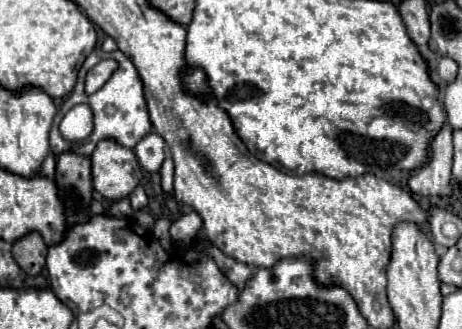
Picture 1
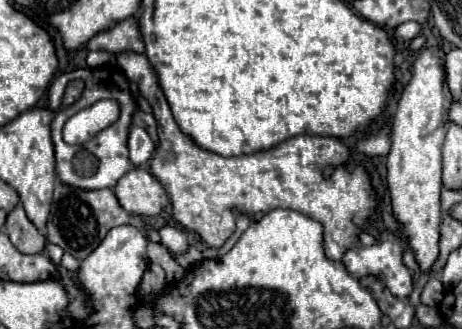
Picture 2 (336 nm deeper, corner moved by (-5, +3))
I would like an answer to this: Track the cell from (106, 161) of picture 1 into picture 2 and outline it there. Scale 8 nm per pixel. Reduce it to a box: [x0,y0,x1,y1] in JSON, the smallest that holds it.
[114,167,168,217]

